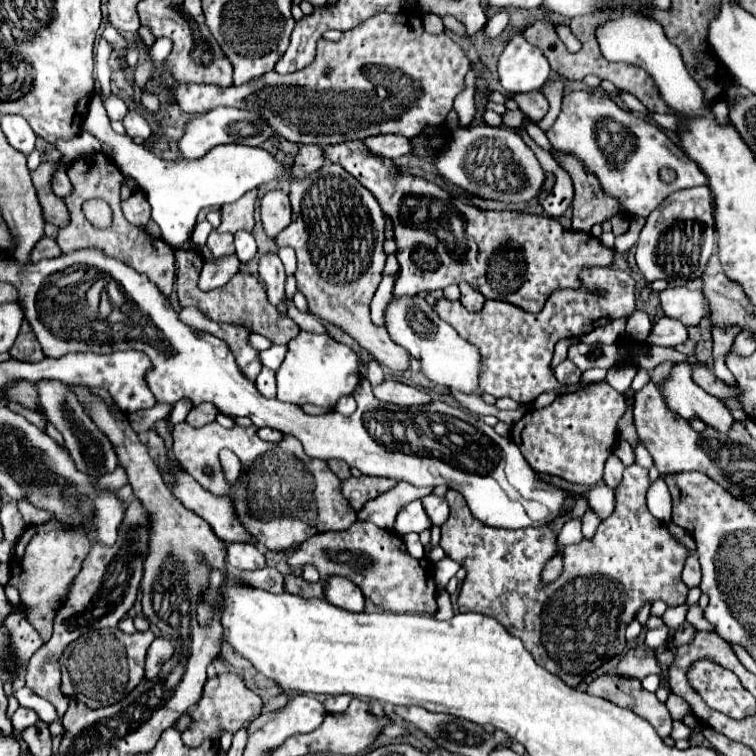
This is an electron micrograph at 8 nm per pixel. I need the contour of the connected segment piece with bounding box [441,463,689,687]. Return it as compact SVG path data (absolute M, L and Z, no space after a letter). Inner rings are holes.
M637 463L627 467L623 473L623 481L615 489L617 509L613 511L613 515L599 523L593 539L583 539L581 543L565 545L563 549L559 549L557 533L549 524L527 527L521 531L485 527L479 519L473 519L469 507L465 507L465 499L461 499L461 495L457 495L457 491L451 489L447 493L451 515L441 527L441 547L445 549L447 557L461 563L467 571L467 577L461 585L457 599L459 611L483 613L497 619L511 635L519 637L525 643L525 649L541 667L559 675L569 687L577 687L589 673L601 667L607 659L611 659L613 655L621 655L625 651L625 625L631 619L635 619L637 611L645 601L663 599L669 607L677 607L687 601L689 589L681 581L687 549L669 535L667 525L663 521L655 519L649 513L645 503L649 483L651 481L647 469L639 467ZM557 553L561 553L563 557L563 573L553 583L535 581L535 575L543 571L541 566L549 563L549 559L553 559Z

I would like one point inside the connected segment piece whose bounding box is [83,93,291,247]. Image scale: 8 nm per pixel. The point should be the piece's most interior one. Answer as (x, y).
(177, 190)

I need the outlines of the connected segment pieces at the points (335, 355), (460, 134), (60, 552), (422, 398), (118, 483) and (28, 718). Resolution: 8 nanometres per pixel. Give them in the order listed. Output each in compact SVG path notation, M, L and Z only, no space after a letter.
M299 331L299 335L289 341L285 361L277 371L277 399L295 405L311 403L331 407L341 395L353 393L357 383L357 353L353 349L333 341L329 335Z
M487 123L469 125L463 129L457 127L445 147L437 151L435 167L441 177L465 193L509 205L527 205L541 193L547 177L535 153L515 131L505 127L491 127Z
M57 521L29 525L15 545L15 555L11 557L11 585L21 593L21 601L27 607L29 623L39 631L41 639L47 641L53 633L53 617L63 605L63 599L81 571L81 563L91 549L89 539L79 531L61 531Z
M383 381L381 385L377 385L373 389L375 397L381 401L381 403L395 403L395 405L425 405L425 403L431 403L431 395L421 391L421 389L415 389L411 385L405 385L405 383L399 383L399 381Z
M119 467L117 471L105 475L98 480L97 485L99 489L117 491L119 487L123 487L127 483L127 475L125 475L125 469Z
M19 707L19 709L11 715L11 725L13 725L15 731L23 731L25 727L29 727L29 725L33 725L33 723L37 723L37 715L35 715L35 711L31 711L31 709L27 709L27 707Z

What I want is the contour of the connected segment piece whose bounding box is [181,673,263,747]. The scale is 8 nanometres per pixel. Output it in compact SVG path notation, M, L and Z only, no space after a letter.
M233 673L217 675L217 677L213 677L213 679L209 679L205 683L203 697L197 703L197 709L189 711L189 715L193 715L193 727L187 727L181 733L183 743L187 747L197 747L197 745L201 745L205 741L205 737L209 737L211 733L217 733L217 729L225 729L225 731L237 733L239 727L249 717L257 717L259 715L261 705L263 705L261 697L255 695L251 689L247 689L245 683L243 683L243 679L239 675L233 675Z

